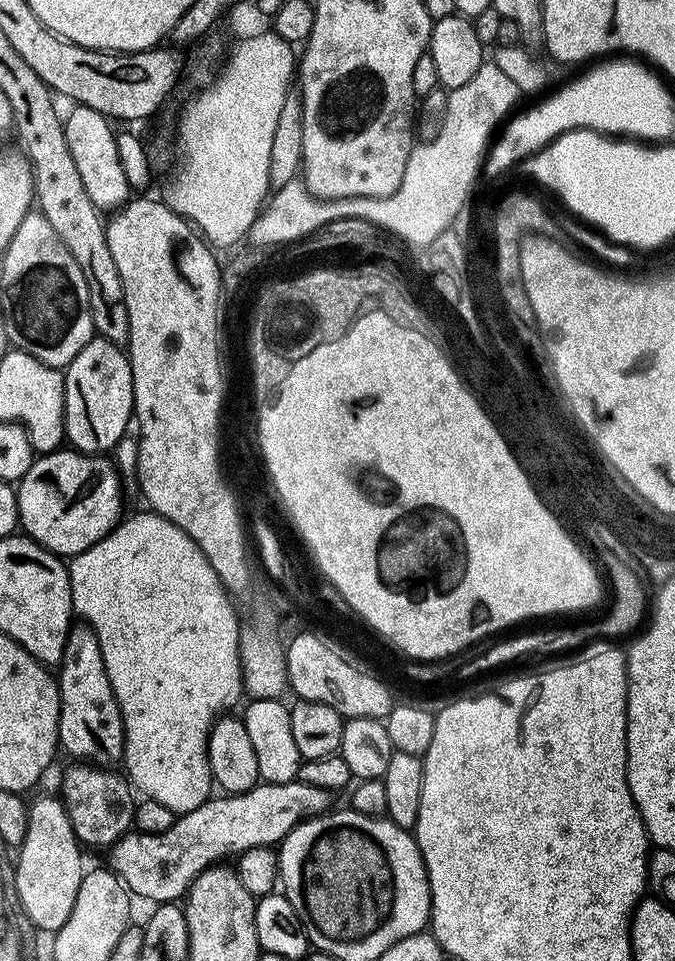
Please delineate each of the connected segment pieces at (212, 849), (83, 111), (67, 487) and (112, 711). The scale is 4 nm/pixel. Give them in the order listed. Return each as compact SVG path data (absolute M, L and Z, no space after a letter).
M299 778L285 784L258 783L245 792L216 794L205 804L194 810L177 815L176 821L162 834L146 834L129 830L122 839L113 844L111 871L120 877L125 888L133 897L141 896L144 900L152 900L156 904L176 902L187 893L189 886L208 868L213 867L223 856L239 857L241 852L251 848L266 848L279 845L280 841L311 816L322 816L333 807L333 789L308 784Z
M79 106L71 110L73 112L69 116L63 117L64 133L70 146L70 154L74 154L74 163L78 166L82 186L86 186L86 194L90 194L90 202L94 202L94 206L101 210L116 210L127 205L130 189L126 174L122 170L122 162L118 162L118 146L113 125L108 117L98 114L98 110Z
M57 450L55 452L49 452L32 461L29 472L18 481L18 487L16 488L16 501L18 502L18 510L20 511L19 527L23 529L31 539L35 540L36 543L48 549L49 552L54 552L61 558L71 558L77 556L80 552L86 551L90 546L94 546L105 534L107 534L107 532L111 532L112 529L120 523L122 519L120 507L123 506L124 500L120 497L120 494L122 495L120 473L117 472L115 464L107 455L89 454L87 452L78 452L75 450L67 450L68 452L64 451L65 450Z
M73 623L64 643L62 662L58 665L60 685L60 717L58 718L59 747L64 748L76 762L97 766L116 766L124 758L124 723L118 698L110 686L106 674L106 662L102 658L102 646L98 646L98 634L92 625Z

